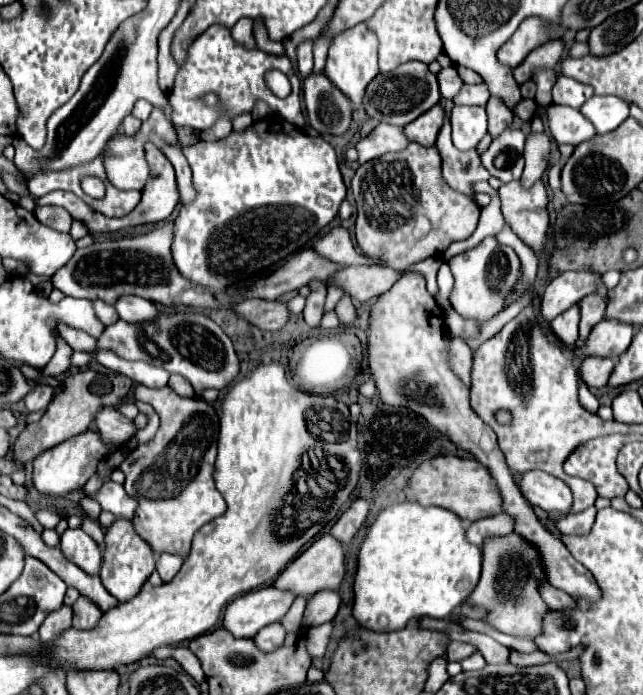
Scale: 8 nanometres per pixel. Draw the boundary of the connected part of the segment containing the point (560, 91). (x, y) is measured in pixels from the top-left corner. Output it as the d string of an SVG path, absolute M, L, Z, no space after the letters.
M557 76L557 82L553 86L553 104L565 104L571 108L581 108L589 98L593 96L593 88L587 84L581 84L567 76Z

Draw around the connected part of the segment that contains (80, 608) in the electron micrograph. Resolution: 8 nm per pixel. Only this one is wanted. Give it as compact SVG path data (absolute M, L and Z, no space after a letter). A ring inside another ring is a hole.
M79 596L77 602L73 604L73 626L75 628L93 628L99 618L101 610L93 600L87 600L87 596Z

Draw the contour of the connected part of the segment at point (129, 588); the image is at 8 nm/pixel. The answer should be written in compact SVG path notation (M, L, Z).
M115 518L115 522L107 528L105 544L107 548L103 552L103 566L99 572L101 582L109 594L113 594L119 602L125 602L131 596L135 596L141 590L143 582L151 576L151 572L155 570L157 554L141 536L135 534L133 522L129 518Z

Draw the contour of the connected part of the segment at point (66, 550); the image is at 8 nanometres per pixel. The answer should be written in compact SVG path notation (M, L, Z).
M81 528L65 530L61 536L61 552L73 564L101 564L101 550L95 540Z

